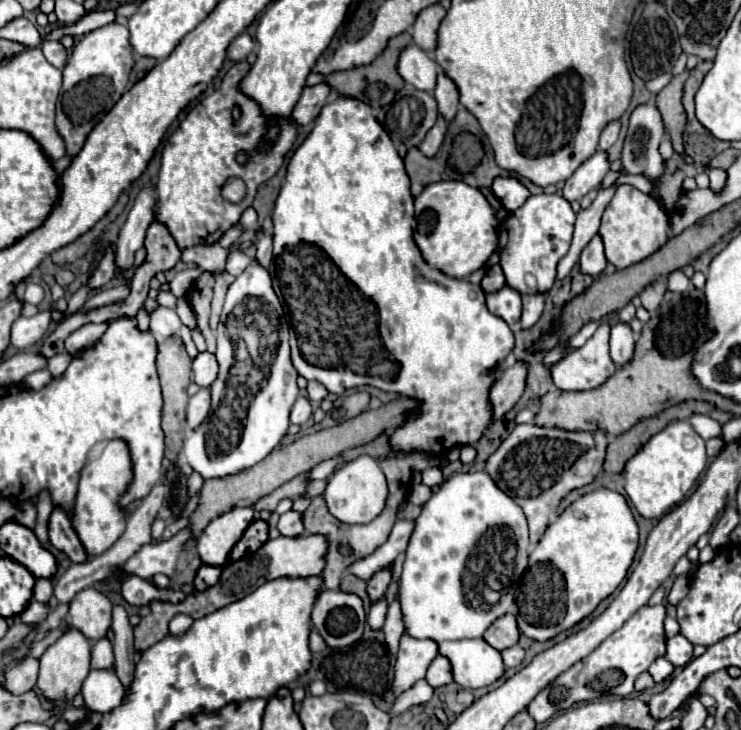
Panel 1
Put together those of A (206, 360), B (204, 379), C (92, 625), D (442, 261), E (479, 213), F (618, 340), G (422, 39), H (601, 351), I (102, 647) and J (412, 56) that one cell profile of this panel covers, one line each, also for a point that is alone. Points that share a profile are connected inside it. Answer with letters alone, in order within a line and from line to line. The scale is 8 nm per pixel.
A B
C
D E
F
G
H
I
J

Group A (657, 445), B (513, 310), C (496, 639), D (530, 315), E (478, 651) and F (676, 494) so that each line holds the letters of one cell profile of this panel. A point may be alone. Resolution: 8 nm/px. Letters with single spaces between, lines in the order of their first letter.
A F
B
C
D
E

